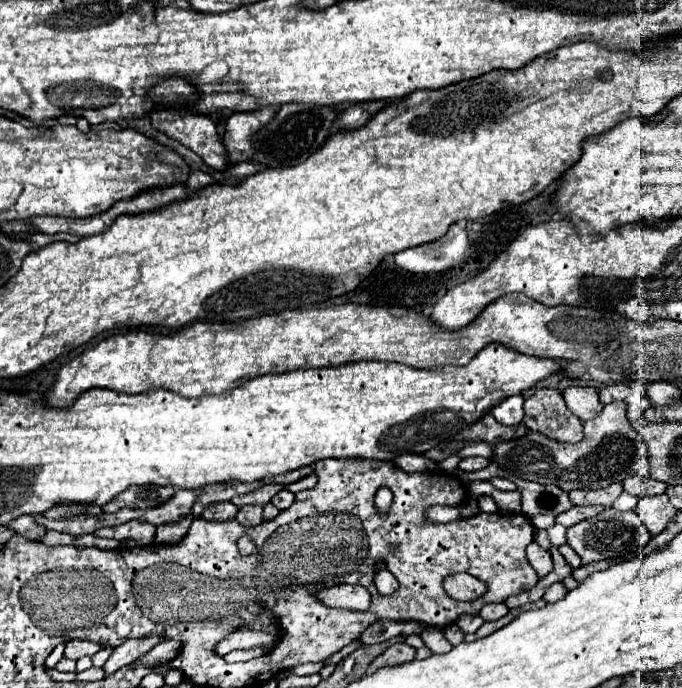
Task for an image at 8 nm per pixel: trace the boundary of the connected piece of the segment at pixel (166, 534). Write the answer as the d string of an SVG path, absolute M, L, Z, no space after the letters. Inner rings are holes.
M189 513L189 515L185 515L185 517L174 524L160 525L156 528L156 543L174 544L179 542L183 537L185 537L189 530L189 525L193 523L193 519L195 519L193 513Z

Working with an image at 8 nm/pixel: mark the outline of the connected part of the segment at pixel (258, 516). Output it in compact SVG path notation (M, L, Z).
M245 505L237 513L237 521L245 527L253 527L255 523L263 521L263 509L259 505Z

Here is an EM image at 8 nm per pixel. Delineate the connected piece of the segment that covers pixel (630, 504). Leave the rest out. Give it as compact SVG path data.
M623 491L623 493L615 499L613 507L615 507L617 511L619 511L619 509L621 509L621 511L625 511L625 509L627 509L627 511L631 511L631 509L635 509L635 507L637 507L637 501L639 501L639 499L637 499L635 495L629 495L629 493L625 493L625 491Z

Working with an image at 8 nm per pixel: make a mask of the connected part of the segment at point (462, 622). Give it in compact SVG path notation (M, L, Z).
M463 615L461 619L459 619L459 629L463 631L463 633L475 633L479 627L483 625L483 619L479 617L479 615Z

